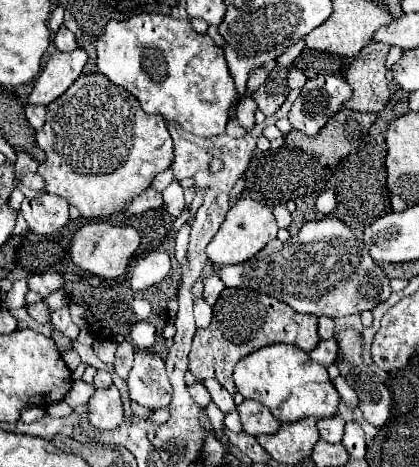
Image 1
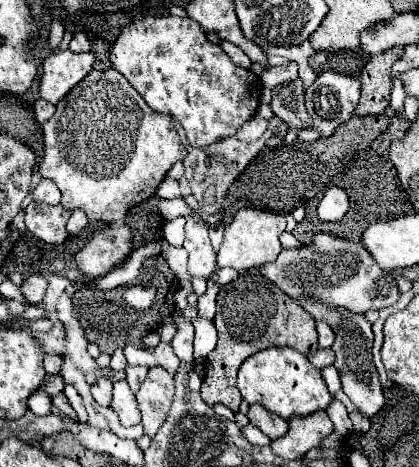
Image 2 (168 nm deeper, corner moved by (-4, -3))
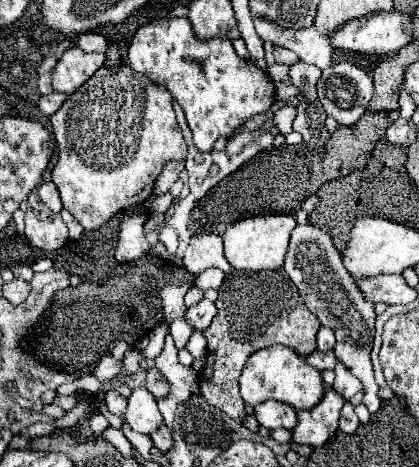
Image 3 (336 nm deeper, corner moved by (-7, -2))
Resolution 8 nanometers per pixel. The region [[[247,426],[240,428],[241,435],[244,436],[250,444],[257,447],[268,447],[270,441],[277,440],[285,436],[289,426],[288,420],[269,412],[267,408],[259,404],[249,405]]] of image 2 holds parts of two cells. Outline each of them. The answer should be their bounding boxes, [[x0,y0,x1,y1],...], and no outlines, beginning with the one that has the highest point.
[[246,404,289,441],[240,423,270,447]]

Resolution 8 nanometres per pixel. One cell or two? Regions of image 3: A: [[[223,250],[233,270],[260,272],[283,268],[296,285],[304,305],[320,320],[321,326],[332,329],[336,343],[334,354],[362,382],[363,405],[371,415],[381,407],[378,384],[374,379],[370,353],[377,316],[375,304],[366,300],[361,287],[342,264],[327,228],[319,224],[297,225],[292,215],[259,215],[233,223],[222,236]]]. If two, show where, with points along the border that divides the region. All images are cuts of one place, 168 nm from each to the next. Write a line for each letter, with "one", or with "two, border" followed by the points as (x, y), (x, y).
A: two, border (296, 223), (290, 231), (288, 247), (282, 264), (283, 267)

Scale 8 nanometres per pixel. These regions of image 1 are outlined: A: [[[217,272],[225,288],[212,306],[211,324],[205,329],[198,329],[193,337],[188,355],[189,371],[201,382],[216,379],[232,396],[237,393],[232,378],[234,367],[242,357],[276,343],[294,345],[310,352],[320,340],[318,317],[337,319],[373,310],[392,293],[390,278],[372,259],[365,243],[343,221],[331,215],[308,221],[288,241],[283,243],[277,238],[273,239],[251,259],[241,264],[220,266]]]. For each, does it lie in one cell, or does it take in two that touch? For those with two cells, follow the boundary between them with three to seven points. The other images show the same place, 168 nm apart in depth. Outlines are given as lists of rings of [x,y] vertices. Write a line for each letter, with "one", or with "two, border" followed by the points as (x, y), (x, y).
A: two, border (225, 287), (240, 286), (253, 288), (275, 296), (299, 312), (314, 314), (317, 317)

